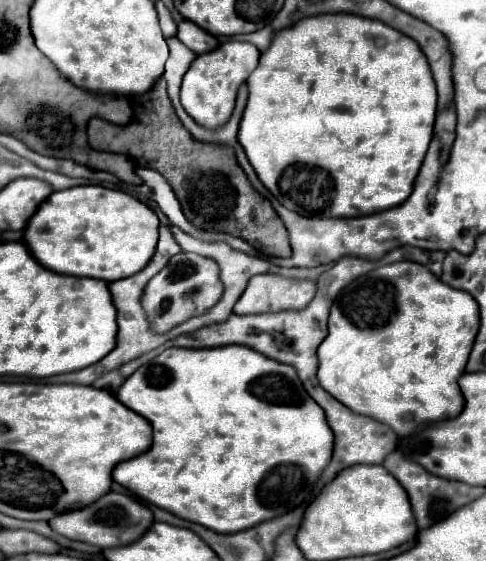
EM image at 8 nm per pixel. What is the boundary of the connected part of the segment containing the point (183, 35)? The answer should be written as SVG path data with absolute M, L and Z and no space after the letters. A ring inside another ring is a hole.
M182 20L178 24L178 34L176 36L194 54L206 54L206 52L212 52L212 50L218 48L218 40L212 34L200 30L200 26L196 26L196 24L188 22L188 20Z

